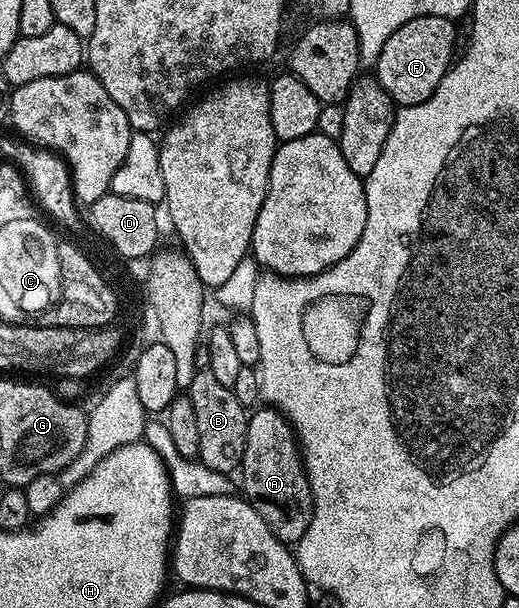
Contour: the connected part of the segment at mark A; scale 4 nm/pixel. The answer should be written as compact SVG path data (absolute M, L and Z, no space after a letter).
M262 405L247 418L241 475L241 494L250 500L256 513L264 517L268 529L272 529L272 533L276 533L282 543L298 544L300 537L308 533L308 525L314 516L314 502L306 467L302 463L298 436L294 434L293 427L281 411Z

